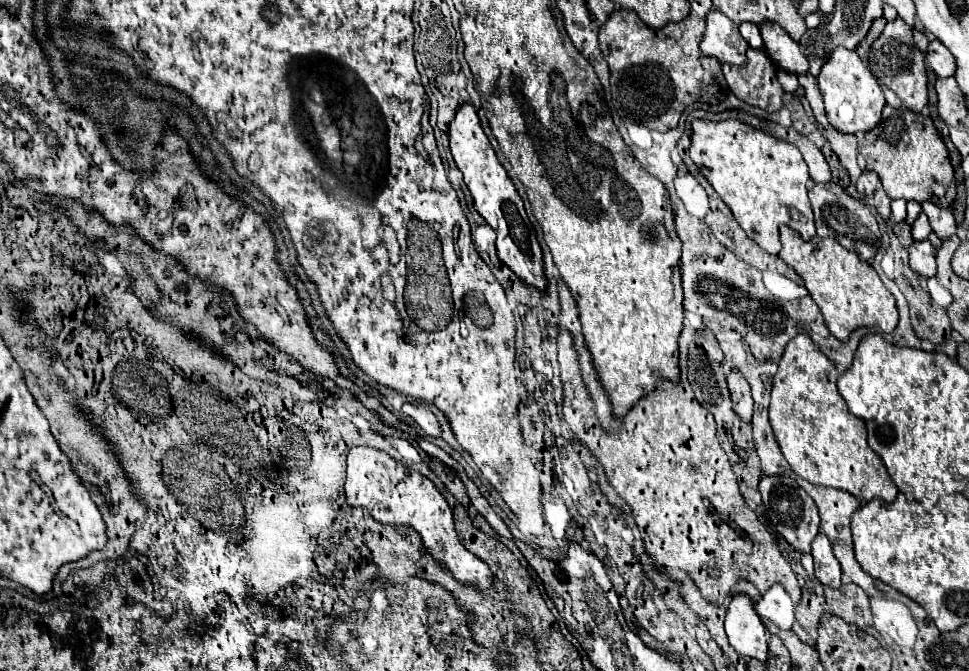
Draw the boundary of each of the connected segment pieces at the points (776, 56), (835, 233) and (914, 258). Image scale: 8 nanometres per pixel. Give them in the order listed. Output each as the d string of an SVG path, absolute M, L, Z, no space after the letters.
M761 24L761 36L765 42L765 50L769 52L771 60L791 72L791 74L805 74L809 70L807 58L803 56L803 52L799 50L799 44L795 40L791 40L791 36L777 24Z
M827 182L827 184L815 184L809 190L809 200L815 212L815 226L817 226L817 236L825 238L831 236L835 238L841 246L845 246L847 250L859 252L861 258L865 262L873 262L875 254L877 254L877 242L881 238L879 226L875 216L871 214L869 206L863 204L861 200L849 196L841 186Z
M929 240L913 242L909 248L909 264L911 268L927 278L935 276L935 248L931 246Z

